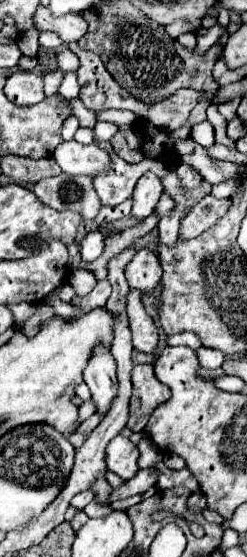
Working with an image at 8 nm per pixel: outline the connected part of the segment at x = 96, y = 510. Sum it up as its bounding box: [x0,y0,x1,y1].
[84,500,114,518]

